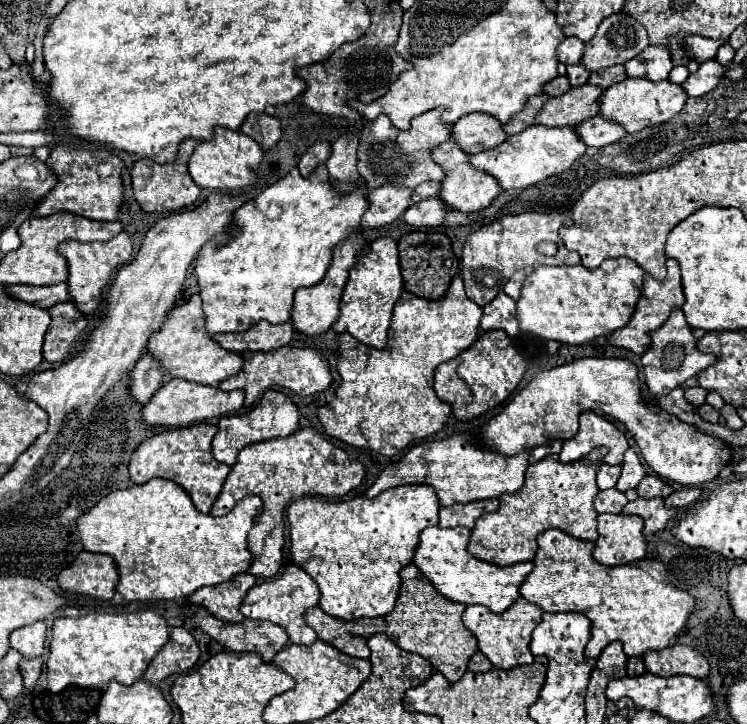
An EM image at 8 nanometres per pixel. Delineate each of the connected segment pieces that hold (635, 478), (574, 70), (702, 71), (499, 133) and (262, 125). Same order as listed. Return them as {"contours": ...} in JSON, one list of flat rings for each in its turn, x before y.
{"contours":[[[629,449,625,453,625,459,623,459,623,465,621,467,623,467,623,471,621,471,621,477,617,481,617,489,619,491,635,489,639,485,639,481,647,475,645,473,645,467,643,467,643,463,639,459,639,455,633,449]],[[581,63,567,67,567,77,569,77,571,87,579,87,579,85,587,83,589,75,591,75,591,71,589,71,585,65,581,65]],[[707,59,705,63,699,65,695,73,689,75,683,87,687,87,687,95,699,97,715,89,725,79,725,73,727,73,727,67,723,67,717,59]],[[471,113,467,117,461,117,453,125,453,141,461,145,463,151,475,155,479,151,491,149,495,145,501,145,509,135,505,133,503,125,487,115,487,113]],[[265,113,247,115,245,123,241,125,241,131,247,133,251,139,255,139,263,149,273,147,281,139,281,133,283,133,279,119]]]}

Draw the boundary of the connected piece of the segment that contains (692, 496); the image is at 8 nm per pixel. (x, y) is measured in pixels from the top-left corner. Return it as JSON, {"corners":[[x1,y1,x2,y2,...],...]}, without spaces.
{"corners":[[681,487,681,489,673,491,673,495,669,497,671,507,687,507,689,503,697,501,701,493,703,493,703,491,701,491,699,487]]}

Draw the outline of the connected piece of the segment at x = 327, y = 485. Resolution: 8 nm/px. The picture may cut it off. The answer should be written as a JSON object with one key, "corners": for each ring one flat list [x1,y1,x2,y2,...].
{"corners":[[303,427,285,439,267,439,241,449,237,463,231,467,223,491,211,509,211,515,225,515,245,495,259,495,263,499,263,513,247,537,253,553,249,573,255,577,273,577,281,569,283,561,285,509,289,503,303,495,345,495,351,489,357,489,363,477,363,463,351,459,343,449,327,441,317,429]]}

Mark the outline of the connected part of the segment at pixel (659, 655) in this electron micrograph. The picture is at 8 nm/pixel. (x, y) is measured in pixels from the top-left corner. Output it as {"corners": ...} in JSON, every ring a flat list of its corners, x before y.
{"corners":[[673,645,661,651,647,651,643,655,643,663,649,673,659,677,691,675,705,679,709,673,707,659,697,649,687,645]]}

